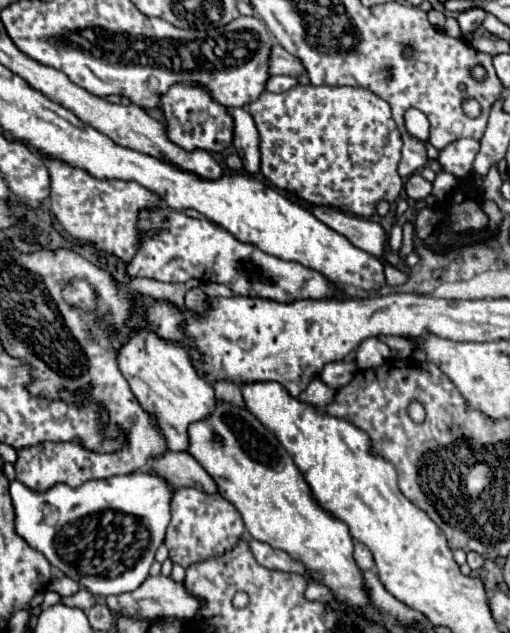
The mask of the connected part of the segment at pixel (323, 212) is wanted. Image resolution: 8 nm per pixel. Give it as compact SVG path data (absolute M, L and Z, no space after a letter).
M312 204L312 206L308 206L308 210L320 222L324 222L332 230L340 232L342 236L346 236L360 250L364 250L372 256L382 256L384 242L386 242L386 232L378 222L368 220L368 218L350 216L350 214L344 214L340 210L326 208L326 206L314 206Z

